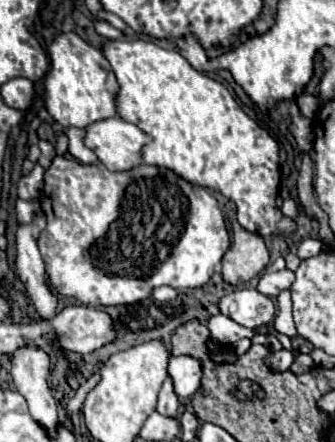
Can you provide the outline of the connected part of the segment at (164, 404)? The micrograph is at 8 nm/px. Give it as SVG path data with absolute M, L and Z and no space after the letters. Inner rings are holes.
M167 376L167 380L163 382L163 388L159 392L157 412L163 414L163 416L177 416L177 408L179 408L179 400L175 396L175 388L171 384L171 376Z

